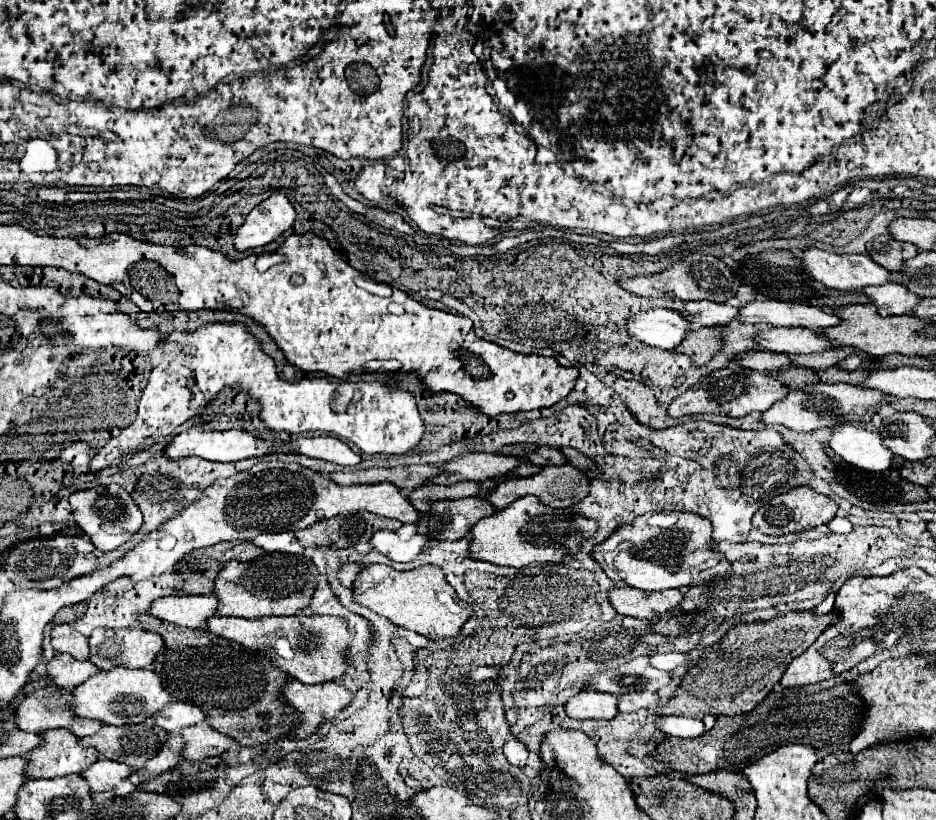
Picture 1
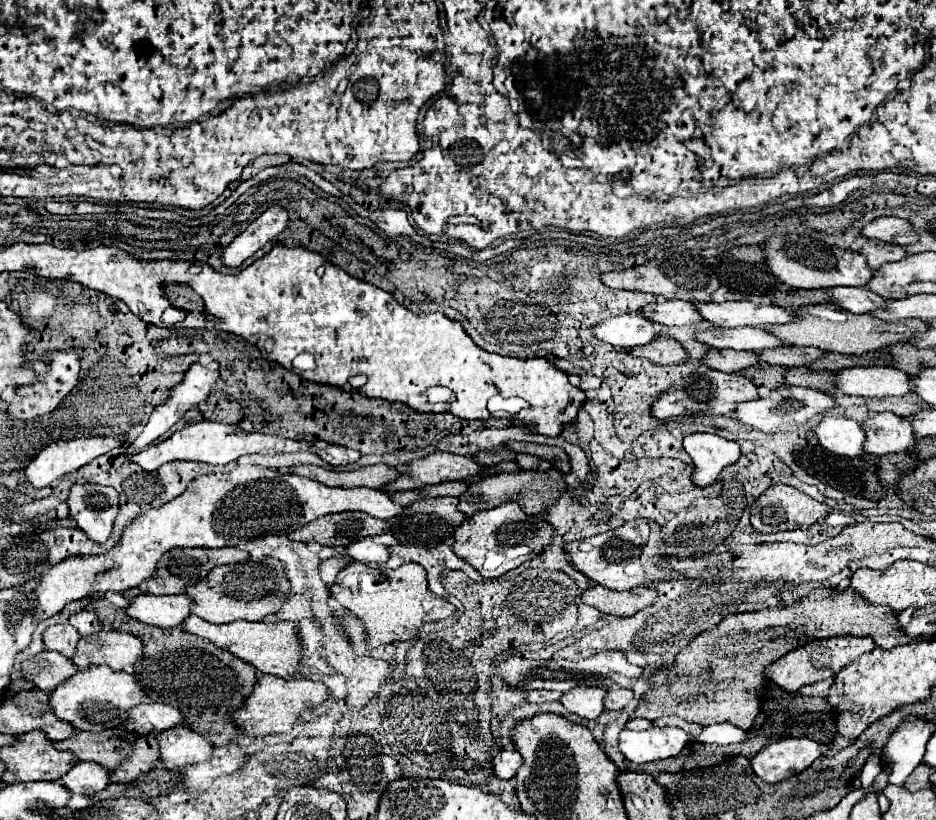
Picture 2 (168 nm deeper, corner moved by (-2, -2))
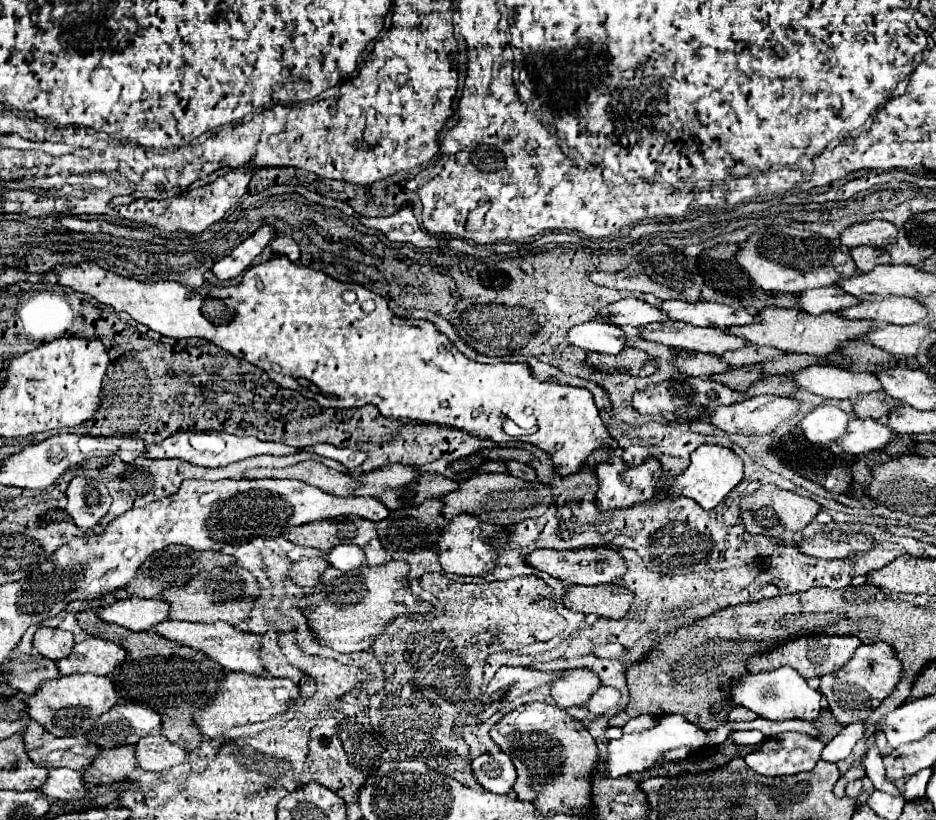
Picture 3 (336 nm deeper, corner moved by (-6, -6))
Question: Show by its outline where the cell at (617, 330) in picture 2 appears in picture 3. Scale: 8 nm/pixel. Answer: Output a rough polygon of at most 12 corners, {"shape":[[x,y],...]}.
{"shape":[[599,319],[571,327],[567,341],[617,355],[623,329]]}

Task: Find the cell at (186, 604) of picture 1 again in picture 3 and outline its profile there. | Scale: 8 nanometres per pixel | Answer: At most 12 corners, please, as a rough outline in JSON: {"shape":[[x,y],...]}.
{"shape":[[123,599],[101,607],[99,619],[131,631],[165,621],[163,599]]}

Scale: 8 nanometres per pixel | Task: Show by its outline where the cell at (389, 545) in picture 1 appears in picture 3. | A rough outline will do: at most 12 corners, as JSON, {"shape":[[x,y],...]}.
{"shape":[[335,545],[327,563],[339,571],[367,565],[357,545]]}

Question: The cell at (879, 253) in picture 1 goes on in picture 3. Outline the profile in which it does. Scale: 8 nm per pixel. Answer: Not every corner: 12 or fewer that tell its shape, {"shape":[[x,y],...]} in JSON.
{"shape":[[853,247],[857,269],[869,273],[889,263],[885,249]]}

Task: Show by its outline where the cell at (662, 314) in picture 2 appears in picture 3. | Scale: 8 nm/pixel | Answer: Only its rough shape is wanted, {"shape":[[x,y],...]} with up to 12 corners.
{"shape":[[635,297],[599,311],[617,327],[645,327],[669,319],[657,305]]}

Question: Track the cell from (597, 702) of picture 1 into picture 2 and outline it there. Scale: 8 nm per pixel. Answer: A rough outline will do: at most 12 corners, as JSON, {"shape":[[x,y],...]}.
{"shape":[[577,687],[561,697],[567,711],[597,719],[605,713],[607,691]]}

